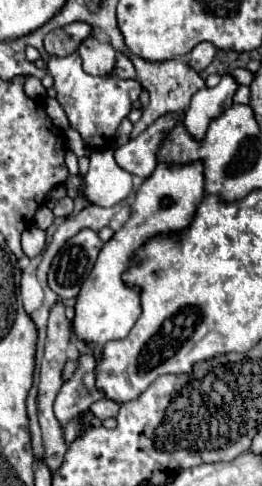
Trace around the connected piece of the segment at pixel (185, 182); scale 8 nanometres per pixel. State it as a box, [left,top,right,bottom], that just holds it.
[73,161,203,345]

